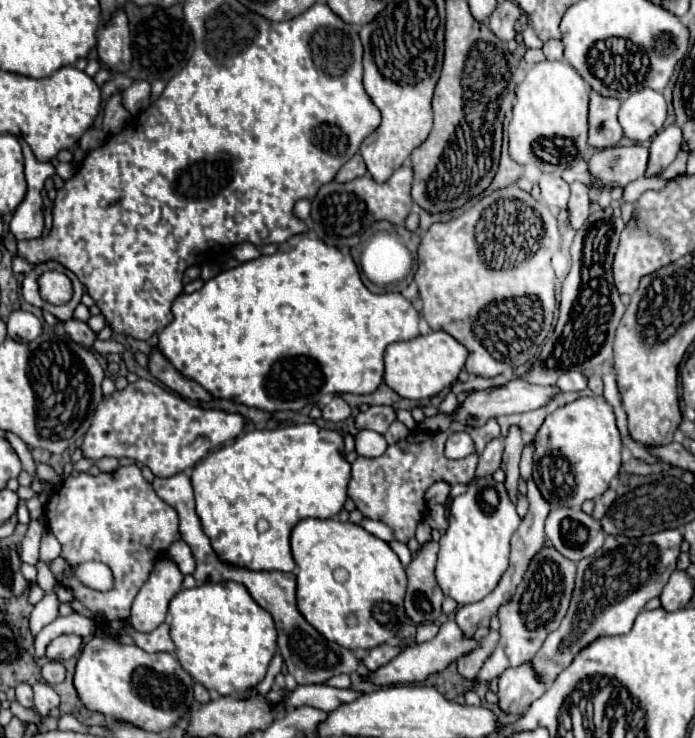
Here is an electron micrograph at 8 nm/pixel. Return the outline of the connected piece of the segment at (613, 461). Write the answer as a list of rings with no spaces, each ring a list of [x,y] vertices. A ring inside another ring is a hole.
[[[581,397],[573,403],[567,403],[553,411],[535,435],[535,469],[533,481],[541,491],[543,499],[553,507],[567,507],[579,511],[583,501],[595,499],[609,489],[611,479],[619,473],[621,467],[621,437],[615,425],[615,415],[611,405],[603,397]]]

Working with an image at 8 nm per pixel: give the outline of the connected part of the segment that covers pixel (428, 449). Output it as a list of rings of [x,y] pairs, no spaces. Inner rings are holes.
[[[495,419],[487,421],[483,427],[463,427],[459,423],[451,423],[451,427],[443,433],[433,431],[411,431],[405,439],[401,439],[395,445],[389,445],[387,451],[377,459],[365,459],[357,457],[351,465],[351,481],[349,481],[349,497],[355,501],[357,509],[367,517],[375,521],[383,521],[393,529],[393,535],[397,541],[407,543],[411,537],[415,537],[417,525],[427,515],[427,503],[425,493],[427,489],[437,481],[447,481],[449,485],[471,481],[475,475],[475,467],[479,461],[479,455],[483,453],[485,445],[499,437],[499,423]],[[453,431],[469,431],[475,453],[471,453],[465,459],[451,461],[443,455],[445,439]]]

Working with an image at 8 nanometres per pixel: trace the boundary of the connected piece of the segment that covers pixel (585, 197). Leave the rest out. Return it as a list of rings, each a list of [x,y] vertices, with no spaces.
[[[571,183],[571,199],[569,199],[571,227],[581,227],[589,217],[589,191],[583,183]]]

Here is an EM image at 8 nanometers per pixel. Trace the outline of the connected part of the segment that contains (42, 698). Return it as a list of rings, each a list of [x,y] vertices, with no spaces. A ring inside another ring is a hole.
[[[47,683],[33,685],[33,693],[35,693],[35,709],[41,715],[49,715],[51,709],[59,707],[59,695]]]

